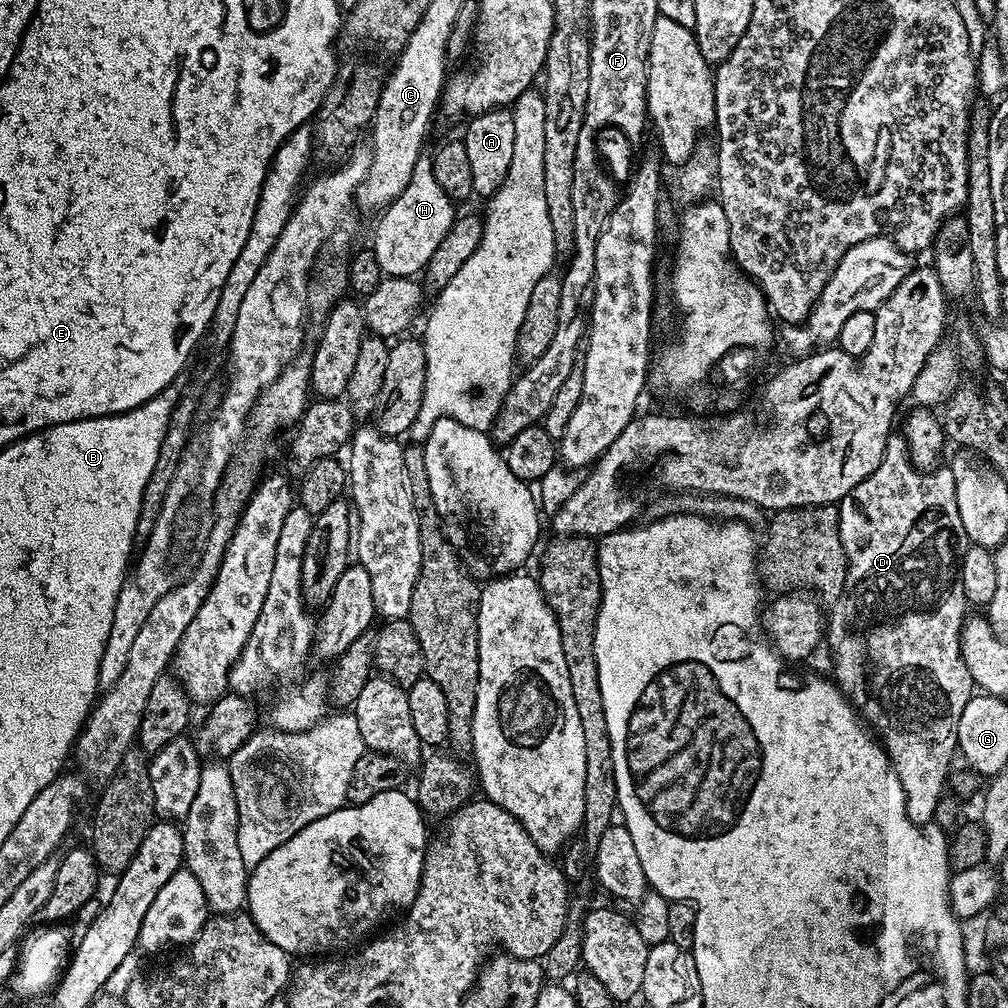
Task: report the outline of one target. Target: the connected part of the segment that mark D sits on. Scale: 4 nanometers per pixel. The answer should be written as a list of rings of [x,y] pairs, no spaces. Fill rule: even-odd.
[[[893,434],[888,437],[888,445],[884,451],[882,462],[878,462],[878,470],[870,474],[850,494],[840,499],[840,537],[842,548],[846,550],[848,573],[842,594],[831,605],[830,615],[826,620],[826,644],[832,647],[832,668],[836,671],[835,683],[839,684],[841,692],[852,702],[852,707],[860,713],[865,724],[878,737],[884,746],[884,751],[892,760],[894,770],[902,782],[902,790],[906,794],[906,810],[908,816],[918,825],[931,824],[936,818],[936,807],[940,797],[945,795],[944,779],[948,776],[948,763],[952,754],[957,751],[958,720],[962,710],[974,695],[974,685],[970,670],[966,670],[966,662],[960,649],[960,632],[966,619],[966,601],[964,599],[962,582],[960,581],[960,564],[966,549],[966,537],[962,521],[958,514],[958,504],[955,502],[954,474],[948,466],[936,466],[931,470],[921,470],[912,464],[908,454],[907,442],[903,435]]]

